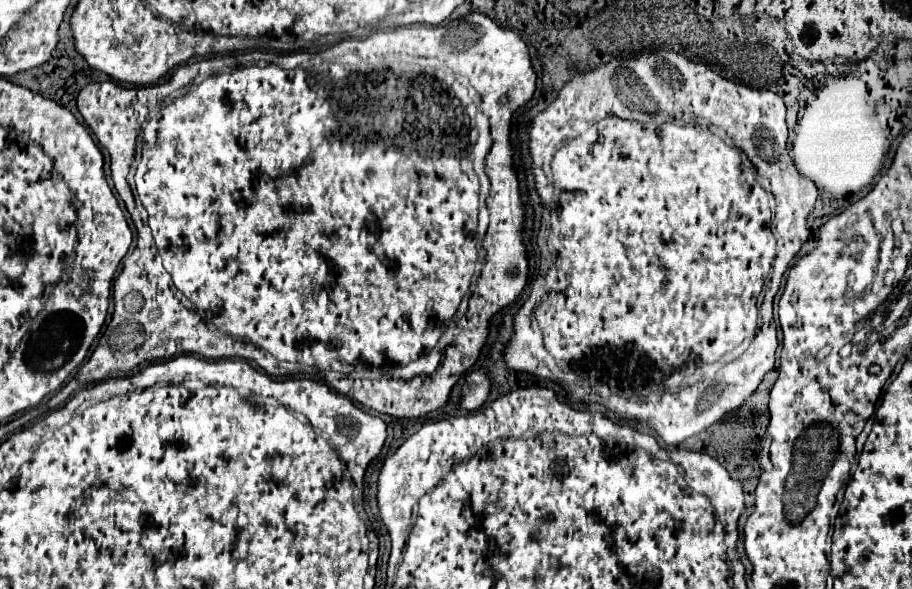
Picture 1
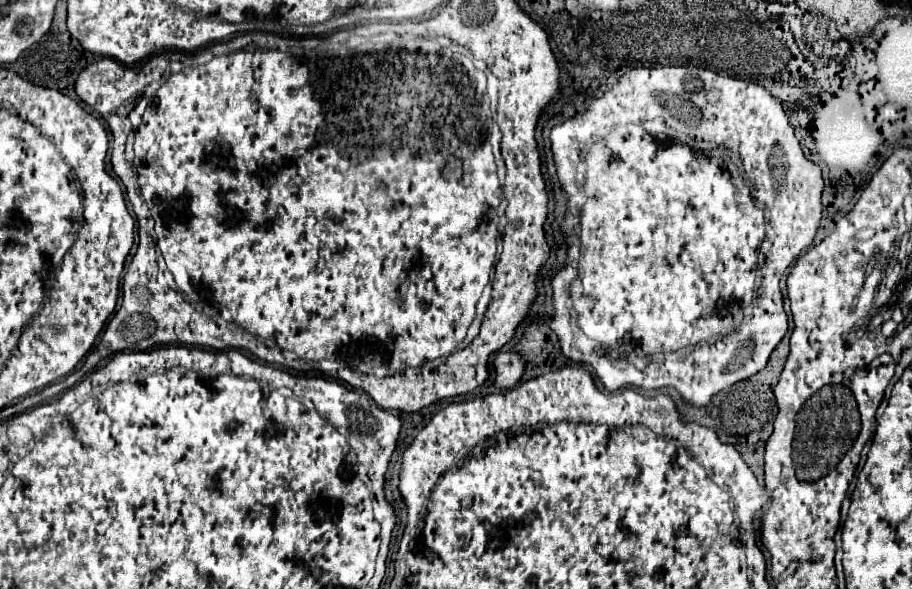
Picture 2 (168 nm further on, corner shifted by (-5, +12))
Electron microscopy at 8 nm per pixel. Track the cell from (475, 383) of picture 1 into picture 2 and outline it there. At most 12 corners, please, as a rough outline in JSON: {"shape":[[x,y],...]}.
{"shape":[[519,352],[497,354],[495,386],[521,380],[527,360]]}

